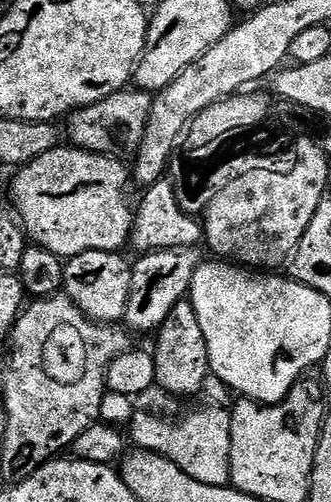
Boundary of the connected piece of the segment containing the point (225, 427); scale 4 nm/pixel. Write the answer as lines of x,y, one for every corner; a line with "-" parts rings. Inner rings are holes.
230,408
195,409
184,417
158,417
139,409
131,417
129,441
135,449
144,449
177,463
197,483
226,485
230,482
233,447

